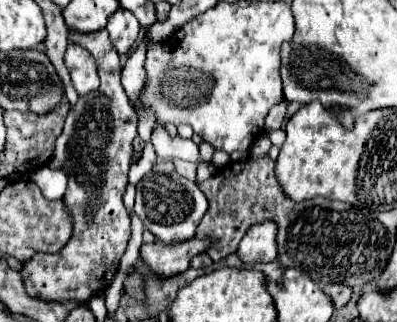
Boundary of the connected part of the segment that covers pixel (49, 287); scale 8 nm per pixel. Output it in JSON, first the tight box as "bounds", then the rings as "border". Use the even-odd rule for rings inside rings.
{"bounds":[22,29,138,303],"border":[[[102,29],[88,35],[70,31],[70,35],[74,35],[74,43],[94,55],[100,75],[100,87],[94,93],[80,97],[68,113],[64,131],[58,137],[56,151],[48,163],[54,169],[66,167],[70,173],[64,201],[74,215],[74,231],[70,241],[58,253],[38,253],[26,261],[22,277],[30,297],[42,301],[78,299],[86,303],[110,283],[130,239],[130,215],[122,203],[122,197],[128,185],[132,139],[136,137],[138,117],[120,85],[122,65],[108,31]]]}

